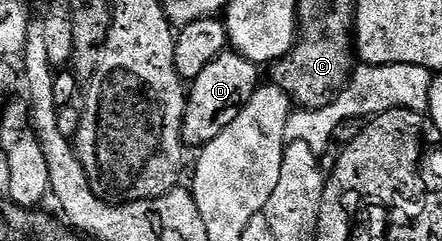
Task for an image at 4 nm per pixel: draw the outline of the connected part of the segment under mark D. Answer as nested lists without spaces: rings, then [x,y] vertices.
[[[225,52],[215,58],[197,78],[191,79],[190,89],[184,103],[184,144],[185,147],[202,148],[214,136],[222,136],[234,120],[250,104],[254,92],[260,89],[261,67],[246,56],[235,52]]]

